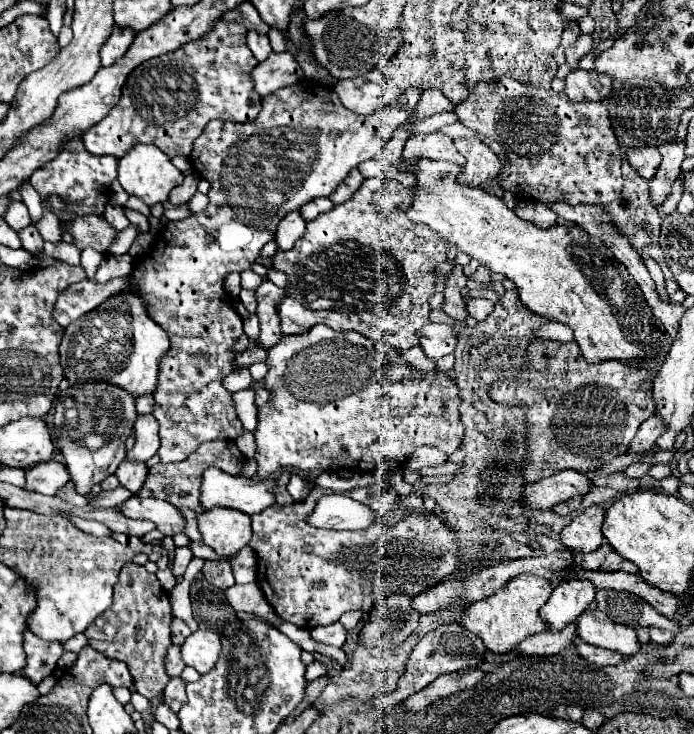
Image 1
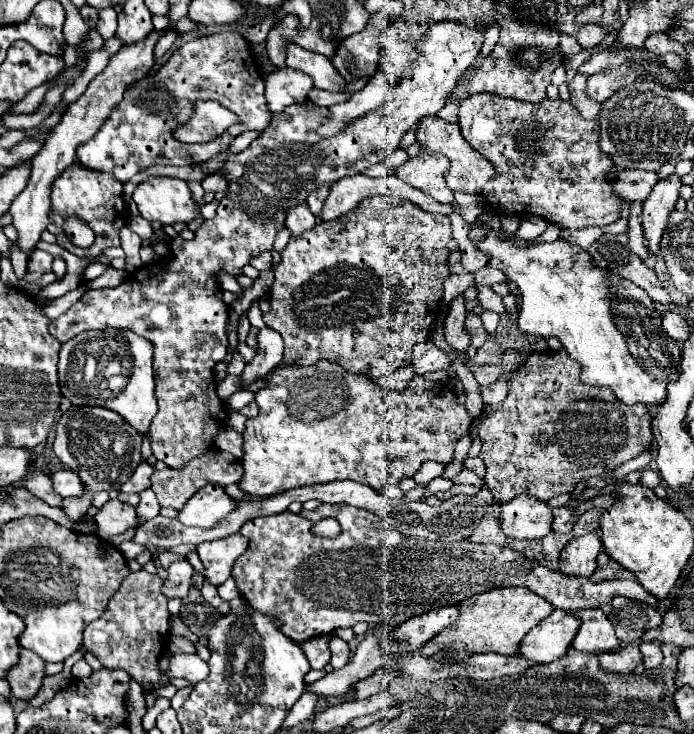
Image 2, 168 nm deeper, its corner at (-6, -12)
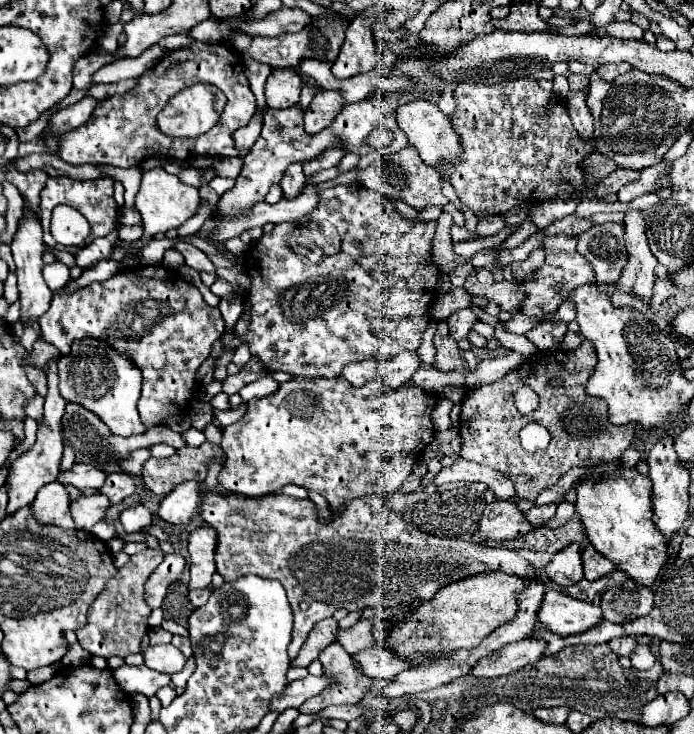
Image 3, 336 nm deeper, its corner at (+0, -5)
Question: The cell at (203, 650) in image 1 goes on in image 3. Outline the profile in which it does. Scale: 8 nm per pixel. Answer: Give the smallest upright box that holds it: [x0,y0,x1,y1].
[142,645,186,673]

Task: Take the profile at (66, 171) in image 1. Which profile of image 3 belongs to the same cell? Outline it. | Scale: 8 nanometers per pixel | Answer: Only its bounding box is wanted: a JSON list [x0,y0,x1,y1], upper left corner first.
[40,177,118,253]

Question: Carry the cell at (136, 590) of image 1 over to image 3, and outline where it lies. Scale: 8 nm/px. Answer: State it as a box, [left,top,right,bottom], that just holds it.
[76,549,164,659]

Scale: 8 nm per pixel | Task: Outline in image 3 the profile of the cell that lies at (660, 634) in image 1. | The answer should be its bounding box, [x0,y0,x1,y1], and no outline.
[630,645,656,669]

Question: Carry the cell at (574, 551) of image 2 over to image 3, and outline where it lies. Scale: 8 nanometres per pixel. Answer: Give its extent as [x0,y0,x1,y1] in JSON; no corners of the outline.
[546,545,582,587]

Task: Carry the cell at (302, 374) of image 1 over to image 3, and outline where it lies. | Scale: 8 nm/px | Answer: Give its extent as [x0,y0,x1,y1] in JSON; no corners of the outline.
[218,377,436,515]

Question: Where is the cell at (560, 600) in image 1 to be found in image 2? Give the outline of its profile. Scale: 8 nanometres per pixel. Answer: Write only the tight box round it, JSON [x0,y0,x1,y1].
[520,608,580,664]

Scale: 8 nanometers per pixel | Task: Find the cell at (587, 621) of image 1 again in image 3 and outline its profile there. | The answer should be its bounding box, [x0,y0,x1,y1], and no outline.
[538,589,602,635]

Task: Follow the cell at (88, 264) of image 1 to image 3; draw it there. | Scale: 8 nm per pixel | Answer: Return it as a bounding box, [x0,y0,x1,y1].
[114,167,200,252]

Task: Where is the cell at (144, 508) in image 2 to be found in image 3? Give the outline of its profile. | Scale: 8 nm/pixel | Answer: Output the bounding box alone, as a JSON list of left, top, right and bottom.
[120,505,152,533]

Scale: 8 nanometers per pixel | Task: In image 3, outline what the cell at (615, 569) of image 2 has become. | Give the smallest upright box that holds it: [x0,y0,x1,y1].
[582,545,614,581]

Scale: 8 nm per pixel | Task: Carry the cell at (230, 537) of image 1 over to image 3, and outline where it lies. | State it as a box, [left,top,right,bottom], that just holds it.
[188,527,216,589]

